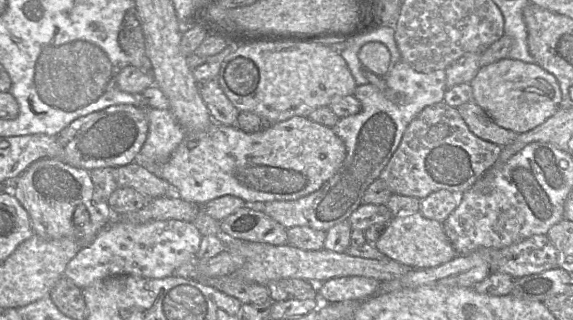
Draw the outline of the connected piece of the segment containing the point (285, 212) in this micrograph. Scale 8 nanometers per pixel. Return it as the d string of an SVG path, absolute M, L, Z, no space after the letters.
M400 60L384 77L388 86L385 91L381 92L370 83L357 86L353 95L360 101L361 111L340 118L332 128L346 147L345 159L335 175L317 191L297 200L259 202L265 206L264 212L287 230L307 226L327 232L347 220L362 204L367 188L379 178L391 160L412 120L426 107L444 100L445 69L421 73Z

